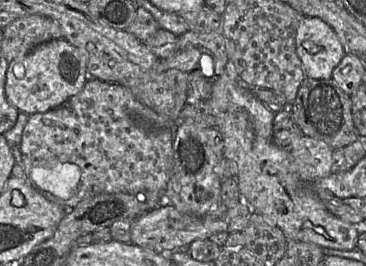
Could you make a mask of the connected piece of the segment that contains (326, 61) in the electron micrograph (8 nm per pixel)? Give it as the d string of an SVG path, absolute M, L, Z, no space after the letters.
M302 17L295 37L296 54L307 78L332 78L334 68L345 55L334 30L318 17Z

